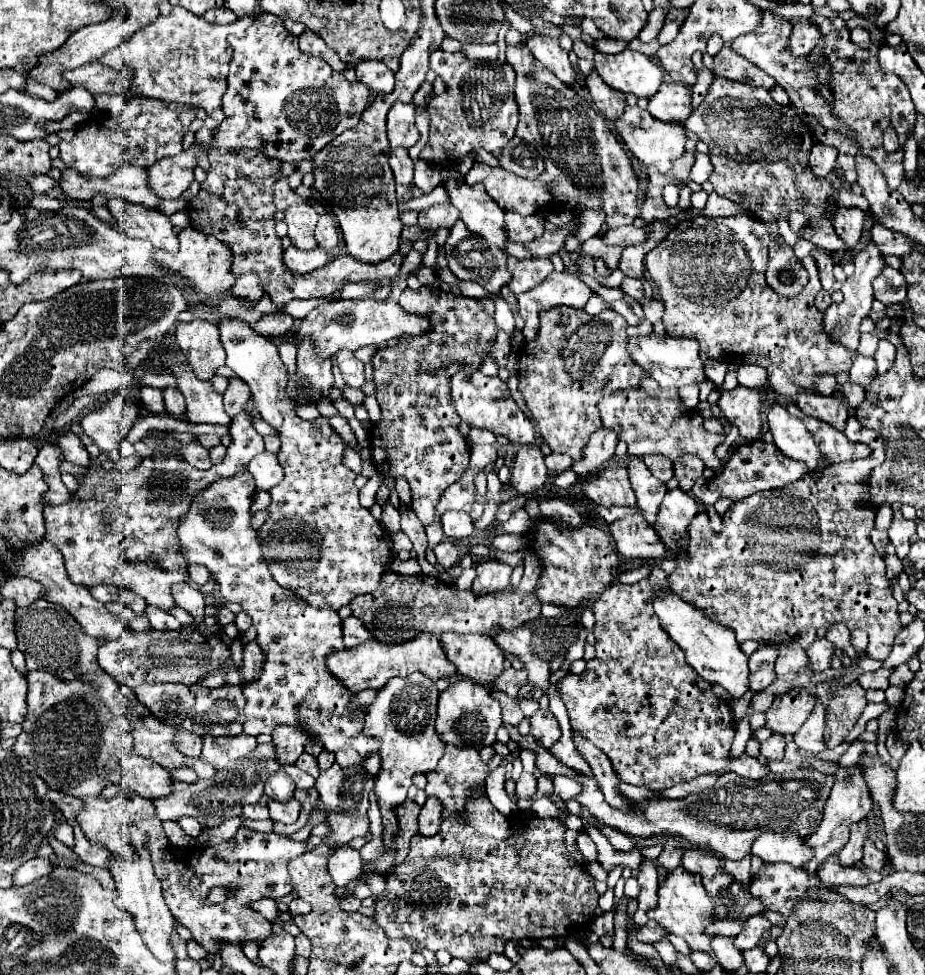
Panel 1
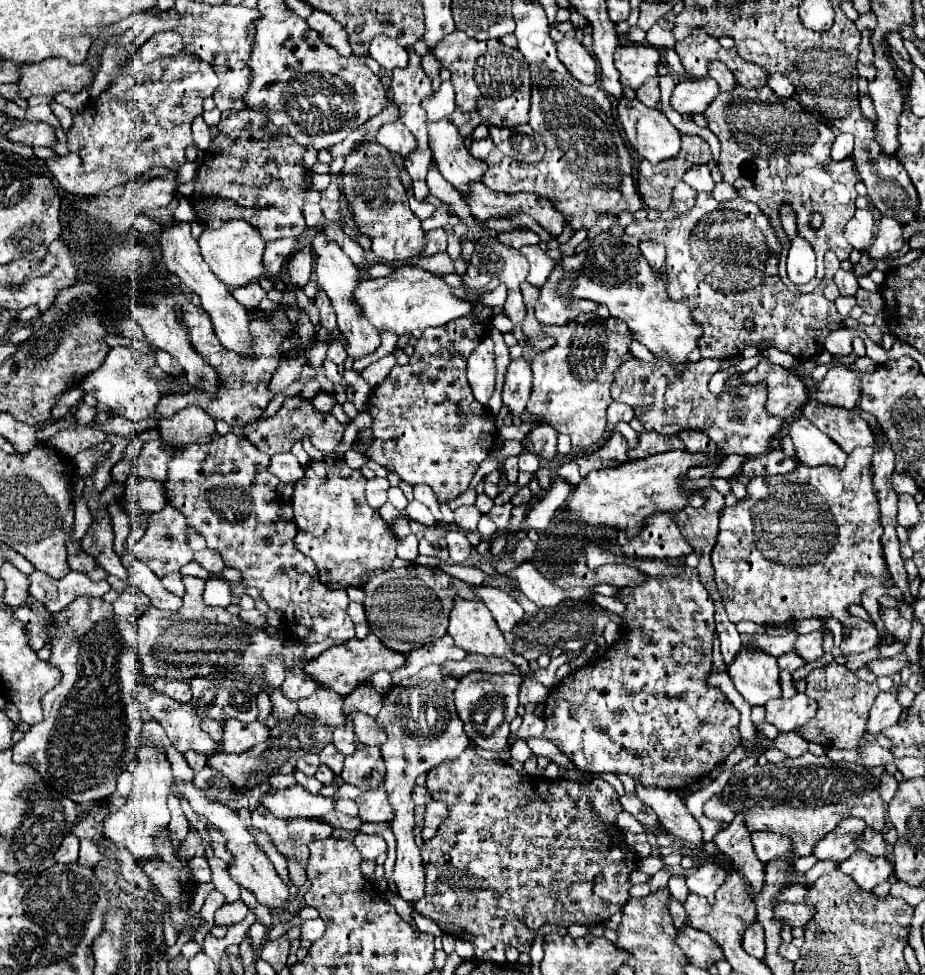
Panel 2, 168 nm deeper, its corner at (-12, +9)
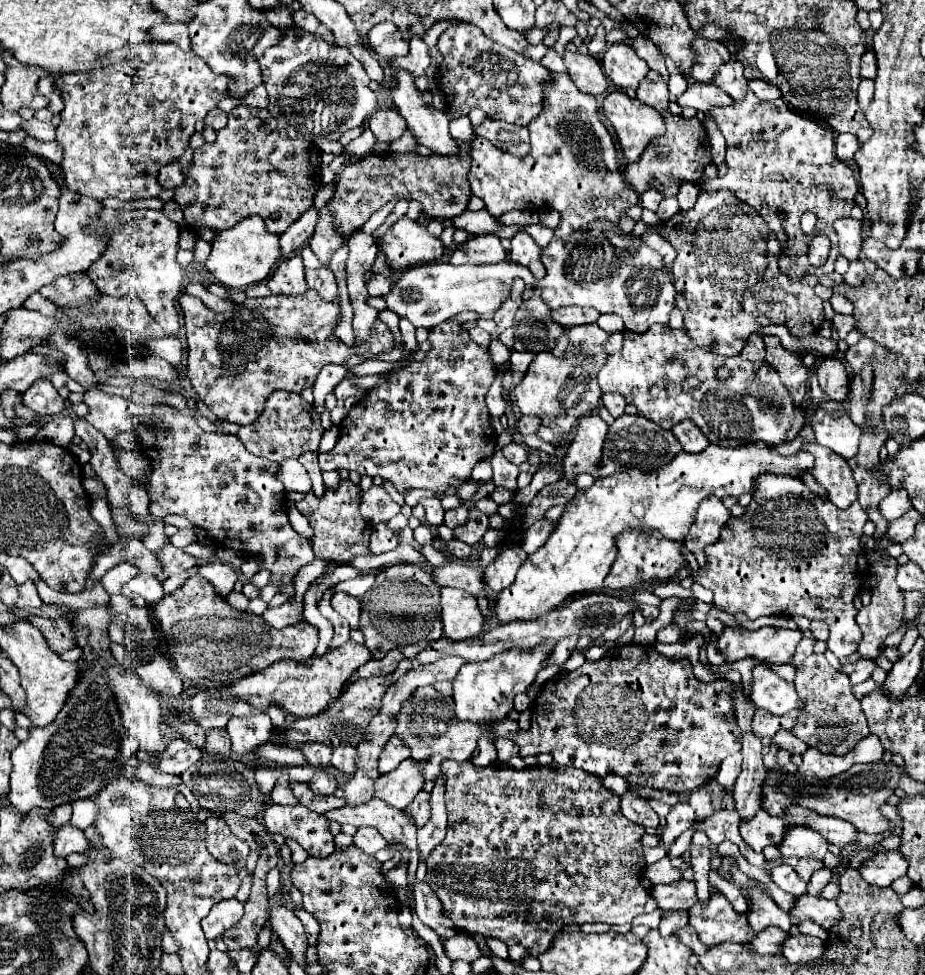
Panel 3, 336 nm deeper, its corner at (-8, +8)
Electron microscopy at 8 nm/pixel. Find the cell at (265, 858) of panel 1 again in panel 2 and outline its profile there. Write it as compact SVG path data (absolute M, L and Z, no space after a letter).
M257 807L253 811L253 825L269 833L269 837L275 841L281 855L285 855L287 859L295 857L301 863L307 863L309 859L311 841L331 837L333 833L333 827L329 823L307 819L307 817L277 819L271 817L271 813L267 813L265 807Z

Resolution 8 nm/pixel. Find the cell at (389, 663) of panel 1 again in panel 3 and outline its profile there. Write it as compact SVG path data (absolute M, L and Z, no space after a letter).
M349 640L347 644L327 650L323 656L313 656L307 662L275 662L275 666L263 670L261 674L253 674L239 682L233 682L231 686L227 686L227 692L245 698L253 708L261 712L273 704L273 706L283 706L285 710L301 718L315 716L341 694L341 688L345 686L349 676L371 658L373 654L365 644Z

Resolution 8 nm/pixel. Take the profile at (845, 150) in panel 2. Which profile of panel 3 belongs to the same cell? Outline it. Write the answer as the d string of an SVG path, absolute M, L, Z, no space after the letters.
M839 134L837 136L837 144L835 144L835 152L837 152L837 158L847 162L853 158L855 150L859 148L859 142L853 134Z

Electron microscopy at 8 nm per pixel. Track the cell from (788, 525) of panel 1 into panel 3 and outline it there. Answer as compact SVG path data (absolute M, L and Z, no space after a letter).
M761 474L759 478L755 478L755 492L753 492L753 500L751 504L745 508L745 514L739 516L739 518L729 518L729 522L723 526L721 530L721 536L715 544L707 546L705 548L705 556L707 556L707 566L703 570L697 570L693 574L693 580L699 582L701 586L709 588L713 594L715 594L715 608L735 616L739 612L743 612L749 620L755 620L759 616L807 616L809 620L823 620L827 626L829 626L829 632L831 632L831 638L829 642L833 640L833 622L835 618L843 620L843 614L845 614L845 596L849 594L857 594L863 586L863 580L867 578L865 574L869 574L869 564L867 564L867 558L861 550L861 536L863 536L863 526L867 522L867 512L861 508L859 502L853 502L847 510L839 510L833 502L829 500L823 500L819 494L815 494L813 490L807 488L807 484L799 478L791 478L791 476L777 476L777 474Z

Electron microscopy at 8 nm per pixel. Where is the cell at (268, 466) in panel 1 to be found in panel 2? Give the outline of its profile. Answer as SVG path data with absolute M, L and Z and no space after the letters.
M281 453L281 455L271 457L269 471L273 475L277 475L281 481L299 481L305 473L303 465L299 465L299 461L295 461L293 453Z

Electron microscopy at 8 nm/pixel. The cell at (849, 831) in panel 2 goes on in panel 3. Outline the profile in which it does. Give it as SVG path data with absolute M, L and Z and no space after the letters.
M789 828L783 842L779 844L779 850L783 856L795 856L795 858L815 858L823 860L827 854L829 842L811 828Z

